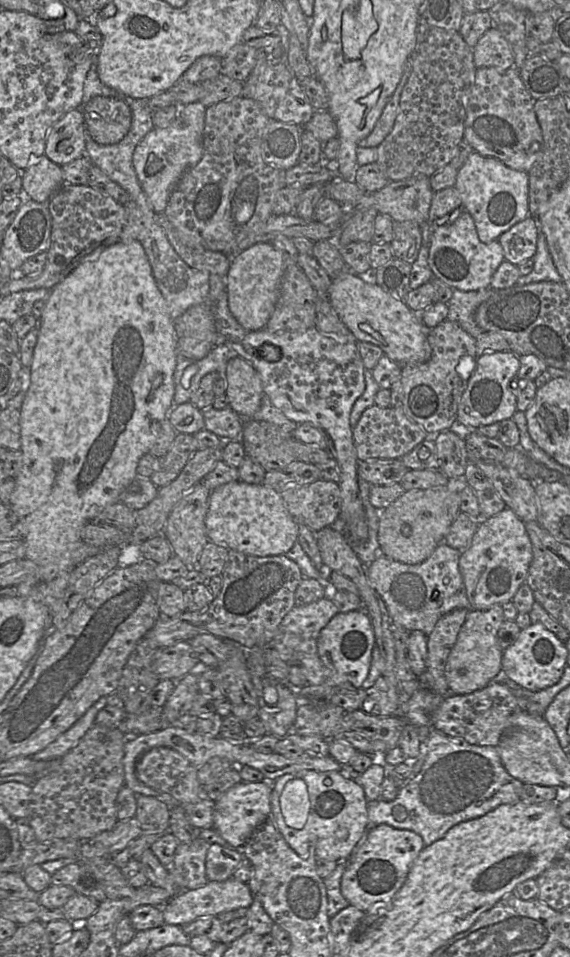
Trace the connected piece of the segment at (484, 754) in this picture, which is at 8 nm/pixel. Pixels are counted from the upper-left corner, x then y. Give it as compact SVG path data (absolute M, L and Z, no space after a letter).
M434 728L423 742L427 746L427 755L421 771L398 790L394 800L381 798L385 778L382 766L373 764L354 780L364 789L368 801L368 823L353 854L364 844L368 832L380 824L411 830L421 836L425 846L430 846L462 822L484 816L500 805L521 801L524 784L504 768L497 746L472 745L463 738L448 736Z

